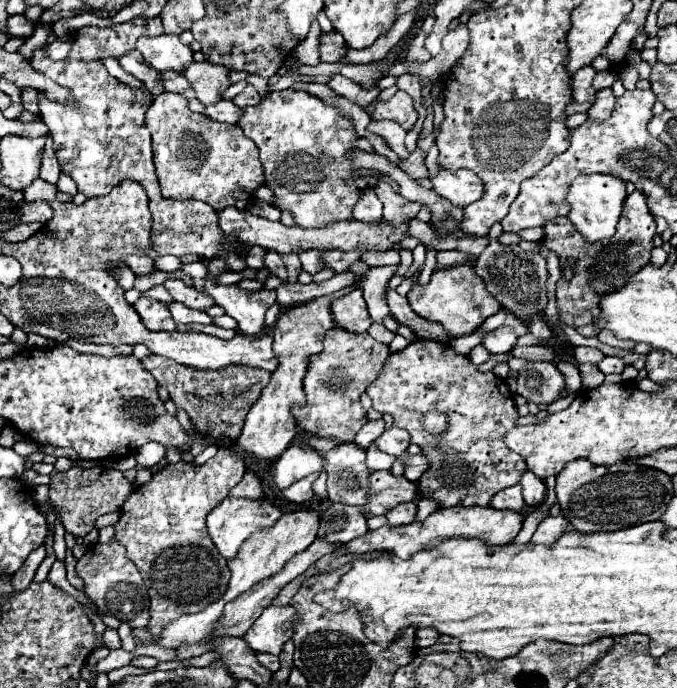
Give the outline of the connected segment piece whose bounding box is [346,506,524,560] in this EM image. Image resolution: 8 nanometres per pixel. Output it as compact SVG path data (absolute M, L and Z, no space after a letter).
M452 508L452 510L436 510L432 512L422 524L420 522L412 522L406 526L382 526L378 530L368 530L364 536L348 542L348 552L374 552L374 550L388 550L392 554L396 554L398 558L408 560L412 554L420 552L420 550L432 550L436 546L440 546L442 540L448 538L478 538L488 546L504 546L510 544L516 534L522 528L522 520L524 516L520 512L512 512L512 510L496 510L496 508Z

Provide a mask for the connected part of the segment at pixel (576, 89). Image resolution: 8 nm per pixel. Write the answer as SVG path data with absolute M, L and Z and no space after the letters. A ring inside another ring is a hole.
M586 66L586 68L578 70L578 72L572 76L572 82L570 82L570 88L572 88L572 102L576 102L576 104L594 102L596 92L594 92L594 88L590 86L594 74L596 74L596 70L594 70L592 66Z

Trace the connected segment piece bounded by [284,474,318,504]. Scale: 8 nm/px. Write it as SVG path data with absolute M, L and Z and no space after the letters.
M312 474L296 484L292 484L288 490L284 490L284 498L288 502L294 502L294 504L304 504L308 502L314 494L312 494L312 482L318 478L318 474Z

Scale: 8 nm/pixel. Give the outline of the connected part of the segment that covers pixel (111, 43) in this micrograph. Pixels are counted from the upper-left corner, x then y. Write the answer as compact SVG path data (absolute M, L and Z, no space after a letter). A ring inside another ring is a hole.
M134 18L124 24L110 28L84 26L76 32L74 46L68 60L102 60L106 56L120 58L128 50L134 50L138 36L160 36L164 34L160 18Z

